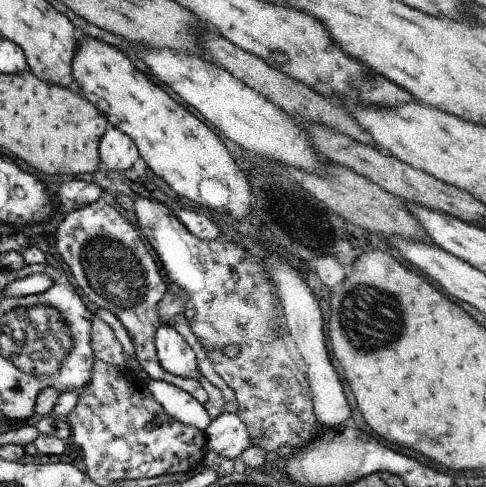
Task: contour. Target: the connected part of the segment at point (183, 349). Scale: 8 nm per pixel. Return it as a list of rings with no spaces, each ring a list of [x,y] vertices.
[[[171,324],[157,328],[154,334],[154,345],[158,363],[163,370],[182,379],[198,380],[201,376],[193,350]]]

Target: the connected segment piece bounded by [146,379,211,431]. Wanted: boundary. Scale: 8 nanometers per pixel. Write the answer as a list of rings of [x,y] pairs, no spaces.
[[[148,379],[149,392],[163,407],[163,410],[178,423],[204,431],[210,425],[205,407],[184,390],[165,381]]]

